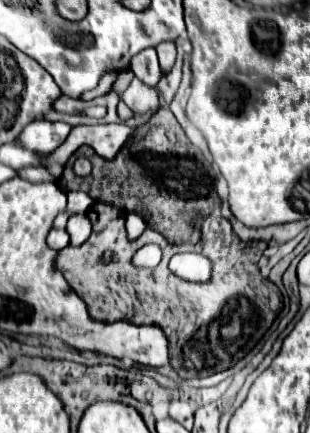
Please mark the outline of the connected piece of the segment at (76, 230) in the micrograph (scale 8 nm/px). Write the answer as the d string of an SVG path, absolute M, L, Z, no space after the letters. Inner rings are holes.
M74 214L70 216L70 222L68 222L68 234L70 234L70 244L72 246L80 246L88 240L90 236L90 220L86 214Z

